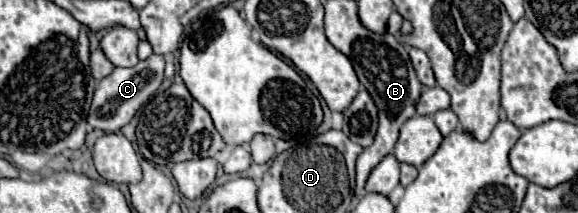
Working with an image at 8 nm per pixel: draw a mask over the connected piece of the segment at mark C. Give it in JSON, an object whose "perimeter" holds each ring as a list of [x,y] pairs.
{"perimeter":[[[150,55],[148,59],[138,61],[134,67],[114,67],[114,71],[108,77],[104,77],[94,91],[88,123],[104,133],[116,133],[120,127],[132,121],[136,111],[150,99],[150,95],[158,91],[162,81],[164,81],[164,57],[158,55]]]}

